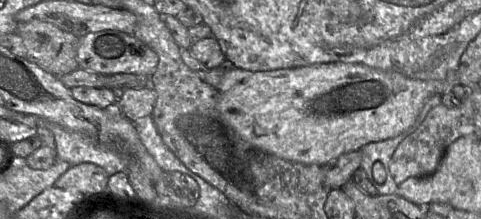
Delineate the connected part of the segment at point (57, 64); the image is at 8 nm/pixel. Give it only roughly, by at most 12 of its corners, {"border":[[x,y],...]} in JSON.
{"border":[[38,20],[18,24],[26,59],[60,77],[79,68],[79,38]]}

